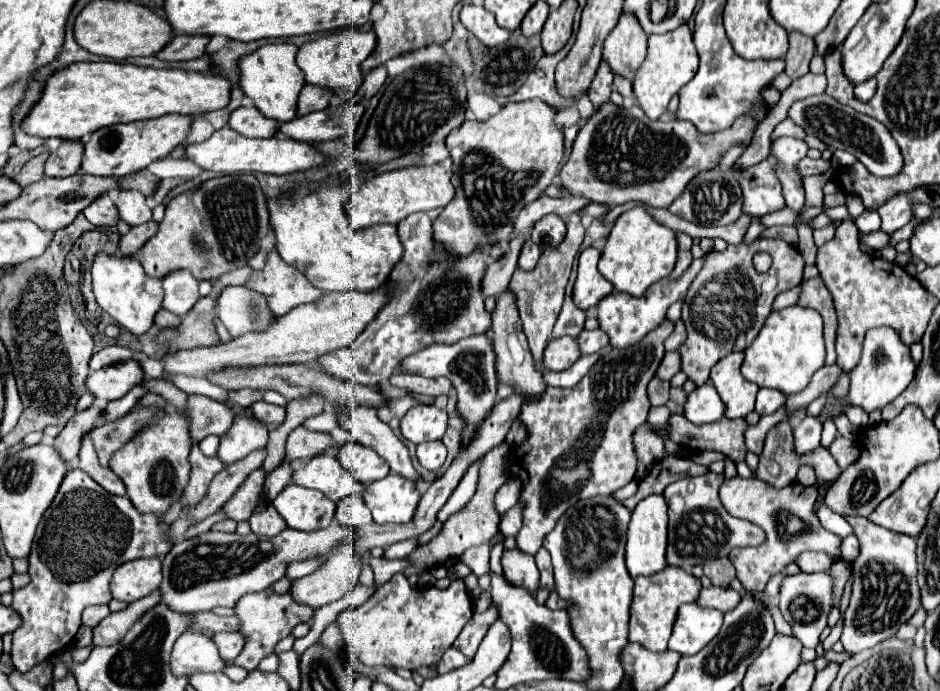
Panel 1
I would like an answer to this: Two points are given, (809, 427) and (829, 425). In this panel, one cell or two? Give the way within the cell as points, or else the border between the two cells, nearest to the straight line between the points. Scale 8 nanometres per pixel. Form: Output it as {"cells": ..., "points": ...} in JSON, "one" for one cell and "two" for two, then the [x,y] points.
{"cells":"two","points":[[820,447],[823,423]]}

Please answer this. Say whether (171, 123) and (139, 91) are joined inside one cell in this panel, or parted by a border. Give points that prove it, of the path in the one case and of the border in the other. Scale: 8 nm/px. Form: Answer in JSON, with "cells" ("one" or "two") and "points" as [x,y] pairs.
{"cells":"two","points":[[92,135],[96,130],[101,130],[108,126],[156,119],[166,114],[183,114],[196,118]]}

